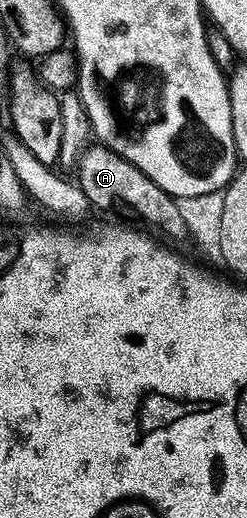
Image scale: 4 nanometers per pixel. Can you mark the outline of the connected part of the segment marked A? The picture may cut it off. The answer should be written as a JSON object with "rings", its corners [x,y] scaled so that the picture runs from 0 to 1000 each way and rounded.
{"rings":[[[405,278],[360,284],[320,307],[312,355],[352,378],[381,403],[433,405],[474,394],[498,394],[611,436],[660,440],[672,452],[709,463],[757,463],[765,444],[729,415],[704,380],[656,369],[611,344],[555,328],[518,309]]]}

